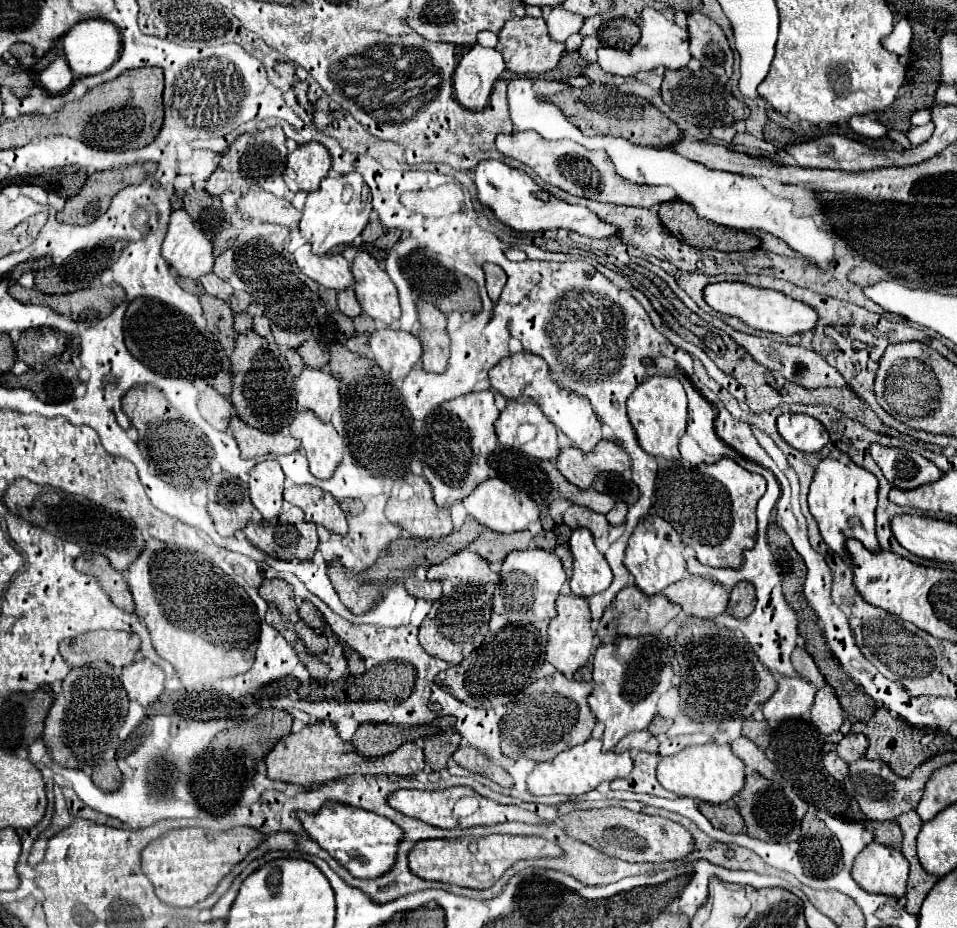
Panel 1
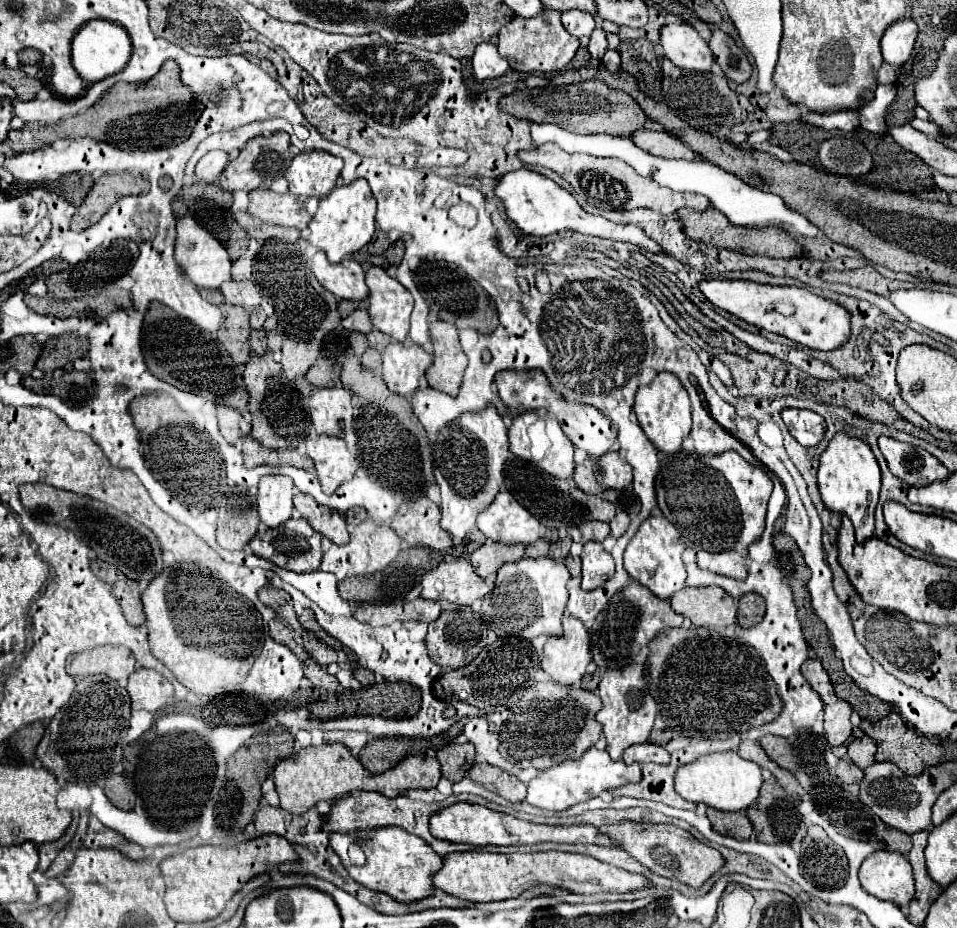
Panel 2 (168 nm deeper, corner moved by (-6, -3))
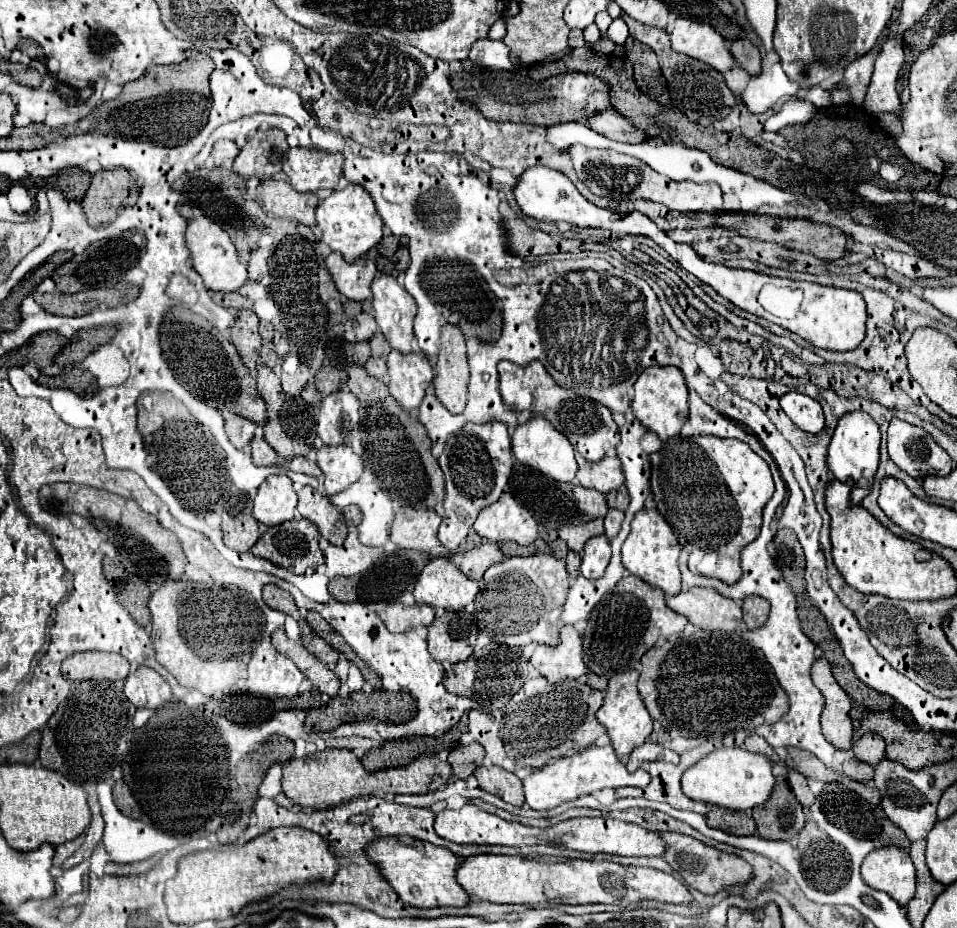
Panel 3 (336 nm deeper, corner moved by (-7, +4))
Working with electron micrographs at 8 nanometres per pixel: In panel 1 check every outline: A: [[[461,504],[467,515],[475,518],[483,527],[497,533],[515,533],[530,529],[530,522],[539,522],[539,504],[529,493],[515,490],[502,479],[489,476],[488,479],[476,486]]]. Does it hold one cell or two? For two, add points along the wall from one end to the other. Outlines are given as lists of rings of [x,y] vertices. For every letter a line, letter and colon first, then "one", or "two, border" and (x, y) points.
A: one

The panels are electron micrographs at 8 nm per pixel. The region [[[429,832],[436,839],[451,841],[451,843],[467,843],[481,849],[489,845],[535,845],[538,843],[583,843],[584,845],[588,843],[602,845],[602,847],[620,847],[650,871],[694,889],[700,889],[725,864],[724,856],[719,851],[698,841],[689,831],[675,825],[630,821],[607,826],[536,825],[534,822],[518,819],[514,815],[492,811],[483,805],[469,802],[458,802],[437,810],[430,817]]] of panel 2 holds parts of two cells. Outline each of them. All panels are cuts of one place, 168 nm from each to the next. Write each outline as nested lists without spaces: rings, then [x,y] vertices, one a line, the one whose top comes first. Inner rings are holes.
[[[458,802],[455,805],[437,810],[430,817],[429,832],[436,839],[451,841],[451,843],[467,843],[481,849],[489,845],[535,845],[538,843],[583,843],[584,845],[588,843],[590,845],[602,845],[602,847],[619,847],[619,841],[605,835],[604,832],[600,831],[599,826],[591,824],[536,825],[534,822],[518,819],[514,815],[508,815],[508,813],[502,813],[501,811],[492,811],[492,809],[483,805],[469,802]]]
[[[627,821],[607,826],[600,825],[599,828],[605,835],[619,841],[620,848],[650,871],[694,889],[700,889],[725,864],[724,856],[719,851],[698,841],[689,831],[675,825]]]

